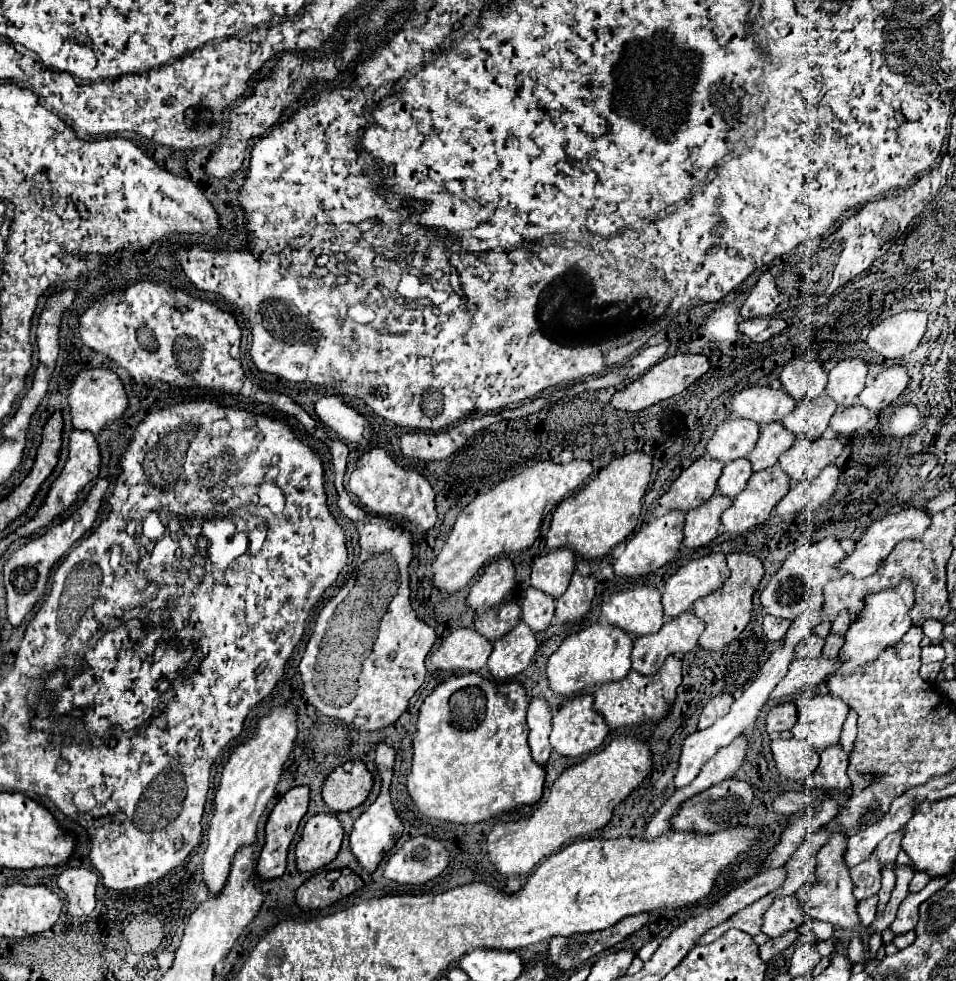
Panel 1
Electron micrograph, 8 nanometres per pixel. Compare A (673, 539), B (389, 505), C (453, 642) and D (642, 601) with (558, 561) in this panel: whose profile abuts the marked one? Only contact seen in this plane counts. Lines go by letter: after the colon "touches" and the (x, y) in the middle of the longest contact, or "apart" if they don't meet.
A: apart
B: apart
C: apart
D: apart

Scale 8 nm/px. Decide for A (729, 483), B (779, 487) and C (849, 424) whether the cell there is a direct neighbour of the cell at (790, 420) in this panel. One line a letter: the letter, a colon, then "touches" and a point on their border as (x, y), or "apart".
A: apart
B: apart
C: touches (831, 418)

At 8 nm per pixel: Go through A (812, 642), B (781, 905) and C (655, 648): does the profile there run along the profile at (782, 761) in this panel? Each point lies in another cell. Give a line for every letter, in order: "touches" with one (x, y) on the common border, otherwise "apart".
A: apart
B: apart
C: apart

